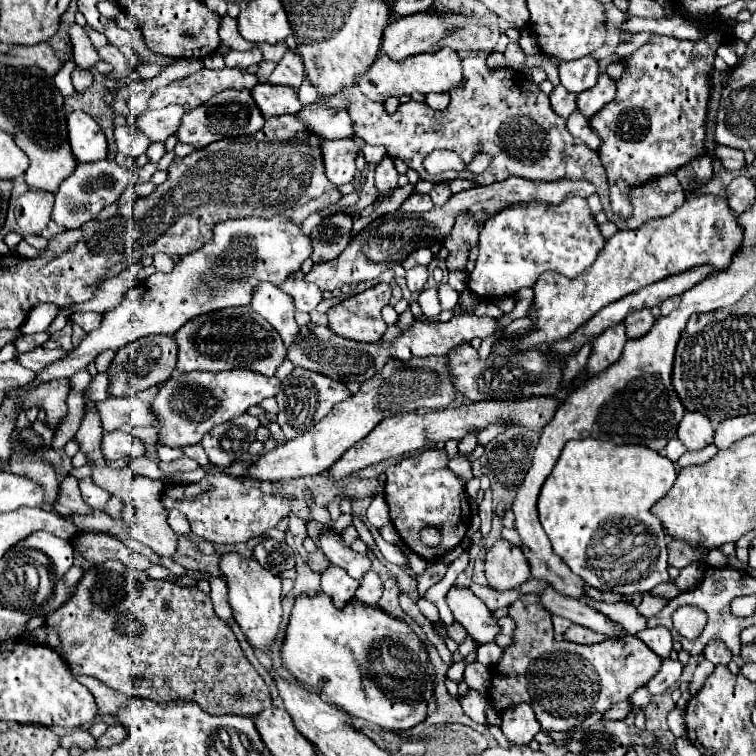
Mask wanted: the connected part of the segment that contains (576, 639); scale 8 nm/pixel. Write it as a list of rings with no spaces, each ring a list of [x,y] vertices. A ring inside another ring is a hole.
[[[572,626],[570,630],[564,632],[564,640],[574,642],[574,644],[598,644],[604,640],[604,636],[598,632],[592,632],[584,626]]]

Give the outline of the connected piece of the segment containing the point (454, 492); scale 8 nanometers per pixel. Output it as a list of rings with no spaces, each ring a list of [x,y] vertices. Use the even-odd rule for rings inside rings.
[[[424,450],[420,454],[402,458],[396,464],[386,466],[386,502],[390,506],[390,520],[396,524],[396,530],[404,544],[416,552],[420,558],[432,562],[446,550],[458,546],[470,526],[470,504],[464,492],[464,484],[450,472],[446,450]],[[424,528],[440,530],[440,544],[426,546],[420,538]]]

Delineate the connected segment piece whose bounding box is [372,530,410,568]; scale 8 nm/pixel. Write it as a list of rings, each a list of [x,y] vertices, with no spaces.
[[[372,530],[372,536],[374,536],[374,542],[376,542],[378,550],[380,550],[380,552],[382,552],[382,556],[386,558],[386,562],[396,564],[396,566],[410,568],[410,562],[406,560],[406,556],[402,554],[402,550],[400,550],[400,548],[396,548],[396,546],[394,546],[394,544],[390,544],[390,542],[386,542],[386,540],[380,536],[380,532],[378,532],[378,530]]]

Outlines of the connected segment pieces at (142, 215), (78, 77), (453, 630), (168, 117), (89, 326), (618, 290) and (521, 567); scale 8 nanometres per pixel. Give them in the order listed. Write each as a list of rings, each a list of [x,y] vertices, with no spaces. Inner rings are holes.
[[[296,114],[268,118],[256,134],[224,138],[186,158],[174,158],[168,180],[134,204],[136,220],[148,222],[148,230],[156,230],[156,250],[164,250],[168,256],[200,250],[212,238],[214,224],[232,218],[282,214],[290,222],[302,224],[310,214],[334,206],[342,198],[338,186],[324,174],[322,142],[324,138],[316,138]]]
[[[76,68],[74,74],[72,74],[72,84],[74,84],[76,92],[88,90],[88,88],[92,86],[92,80],[94,80],[94,76],[92,76],[90,70],[80,70],[80,68]]]
[[[454,622],[454,624],[446,624],[444,626],[446,628],[446,634],[448,634],[448,638],[452,638],[456,644],[462,644],[464,640],[466,640],[466,630],[458,624],[458,622]]]
[[[166,106],[162,110],[150,110],[142,116],[136,116],[132,122],[142,130],[152,142],[164,142],[168,136],[176,134],[184,116],[182,106]]]
[[[74,312],[70,316],[70,320],[74,324],[78,324],[84,332],[88,330],[96,330],[100,326],[100,320],[102,320],[102,314],[96,314],[96,312]]]
[[[698,194],[688,196],[684,200],[684,206],[680,210],[674,210],[674,214],[664,218],[652,218],[644,222],[644,226],[636,230],[618,230],[612,238],[606,240],[604,248],[600,250],[596,262],[584,270],[584,274],[576,278],[564,278],[564,274],[548,272],[542,274],[534,286],[534,332],[520,338],[518,348],[536,348],[536,346],[548,346],[552,342],[560,342],[574,334],[580,326],[584,326],[600,308],[648,286],[654,284],[666,276],[690,270],[700,264],[714,264],[718,270],[726,270],[734,258],[734,254],[740,250],[744,242],[744,230],[738,224],[738,214],[734,214],[728,206],[728,202],[714,194]]]
[[[498,540],[486,554],[486,578],[490,588],[498,592],[520,588],[530,578],[524,552],[508,540]]]

